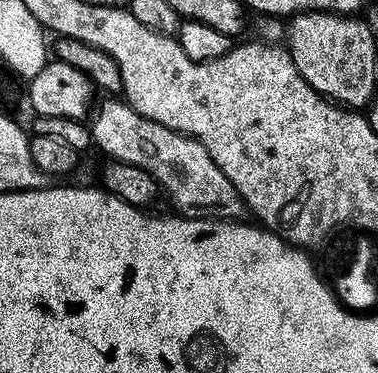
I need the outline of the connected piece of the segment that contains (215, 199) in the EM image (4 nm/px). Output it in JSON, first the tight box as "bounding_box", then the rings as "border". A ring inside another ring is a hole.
{"bounding_box":[89,100,247,220],"border":[[[106,100],[93,111],[89,119],[90,136],[107,159],[144,168],[157,180],[159,187],[191,218],[238,220],[247,213],[246,204],[236,192],[232,180],[220,172],[216,160],[208,156],[208,148],[186,134],[176,132],[156,120],[148,120],[132,109],[125,100]]]}

